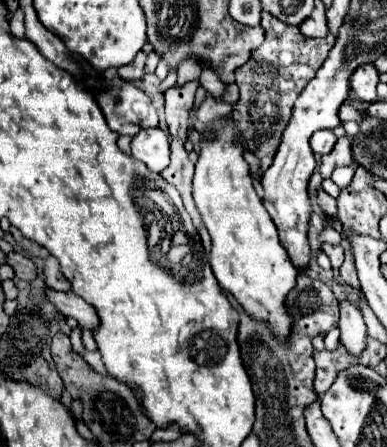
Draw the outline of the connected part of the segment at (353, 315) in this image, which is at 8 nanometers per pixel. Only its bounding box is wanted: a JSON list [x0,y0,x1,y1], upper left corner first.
[339,301,367,357]

